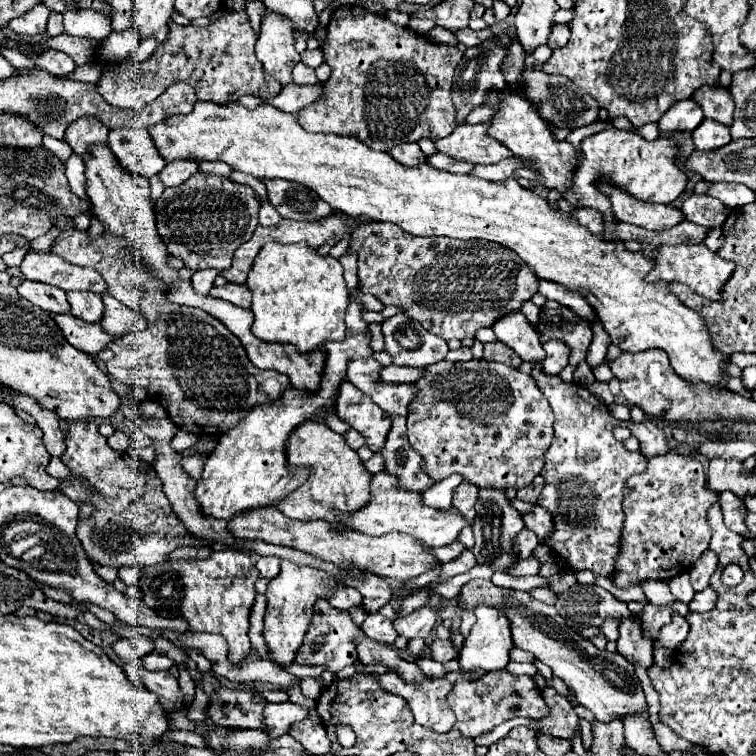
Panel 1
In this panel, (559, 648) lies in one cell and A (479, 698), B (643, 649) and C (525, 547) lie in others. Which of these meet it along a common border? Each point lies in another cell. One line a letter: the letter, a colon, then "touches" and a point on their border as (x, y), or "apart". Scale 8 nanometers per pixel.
A: apart
B: touches (624, 658)
C: apart

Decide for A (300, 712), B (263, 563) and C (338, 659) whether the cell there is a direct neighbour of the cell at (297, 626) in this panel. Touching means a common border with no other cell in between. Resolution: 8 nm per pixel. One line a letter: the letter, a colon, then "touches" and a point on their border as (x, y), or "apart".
A: apart
B: touches (278, 572)
C: touches (308, 626)

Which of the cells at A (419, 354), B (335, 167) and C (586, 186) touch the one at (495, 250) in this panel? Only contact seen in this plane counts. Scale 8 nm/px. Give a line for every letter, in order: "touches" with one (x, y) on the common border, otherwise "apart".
A: touches (424, 327)
B: touches (463, 240)
C: apart

